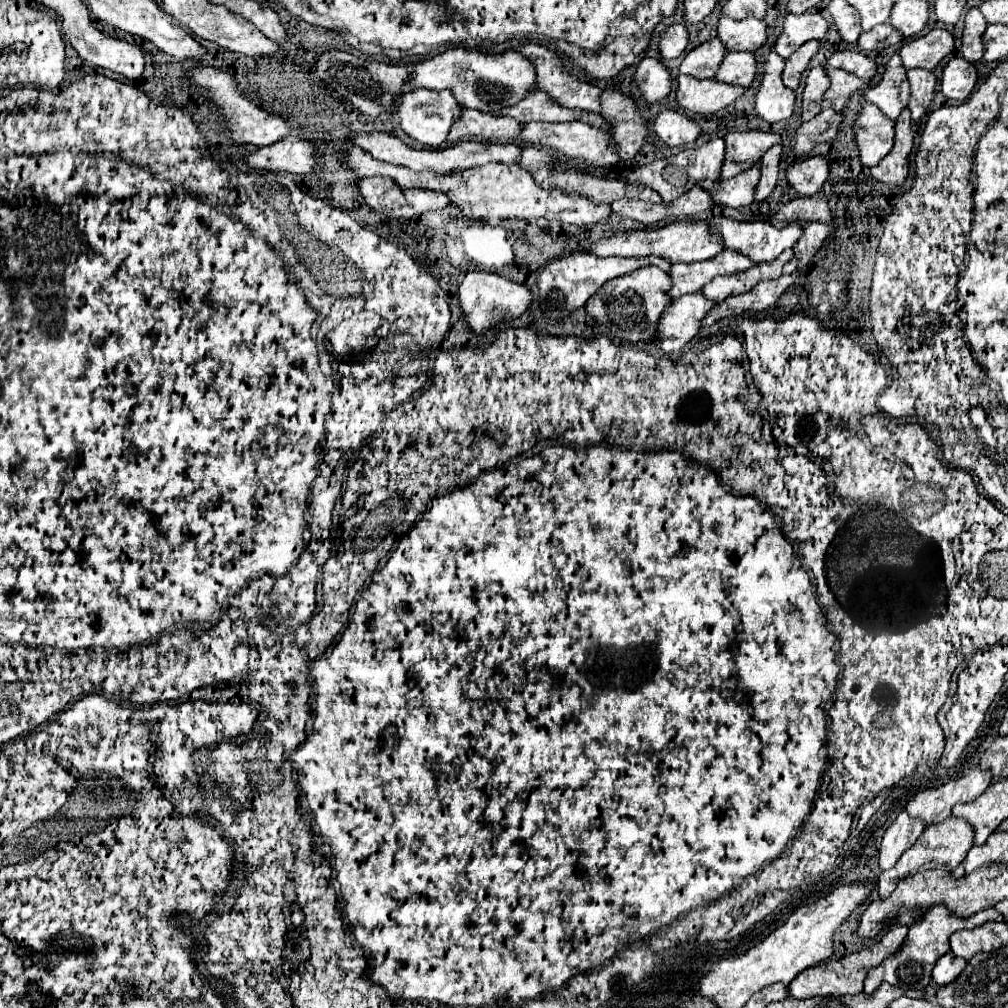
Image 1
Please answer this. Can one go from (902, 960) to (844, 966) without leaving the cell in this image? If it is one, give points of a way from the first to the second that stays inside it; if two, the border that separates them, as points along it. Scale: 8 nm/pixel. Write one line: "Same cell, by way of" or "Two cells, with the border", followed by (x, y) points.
Two cells, with the border (863, 992), (867, 973), (873, 967), (881, 965), (887, 957), (894, 955), (899, 950), (903, 941), (907, 938), (908, 928)

